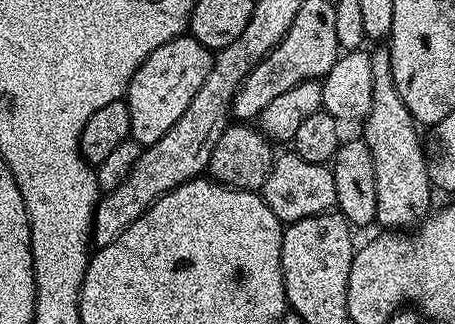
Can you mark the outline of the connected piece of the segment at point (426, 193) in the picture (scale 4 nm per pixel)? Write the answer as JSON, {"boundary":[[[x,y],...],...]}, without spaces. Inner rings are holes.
{"boundary":[[[385,46],[374,47],[371,52],[372,99],[370,112],[363,119],[365,145],[371,150],[371,162],[375,162],[375,198],[377,199],[378,225],[385,230],[409,230],[421,223],[430,215],[429,199],[435,195],[435,189],[429,178],[430,161],[425,161],[425,148],[421,145],[419,125],[414,120],[411,110],[407,110],[403,98],[399,98],[399,90],[395,86],[395,78],[391,74],[391,58]]]}

